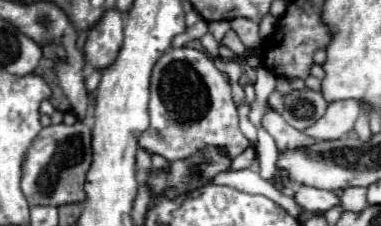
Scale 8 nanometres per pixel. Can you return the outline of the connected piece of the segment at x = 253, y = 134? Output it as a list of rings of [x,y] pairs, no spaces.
[[[243,104],[243,106],[241,106],[241,112],[239,112],[239,114],[241,114],[241,116],[239,116],[239,118],[241,118],[241,132],[247,136],[247,140],[249,140],[251,144],[257,146],[257,128],[247,120],[247,112],[249,112],[249,106]]]

